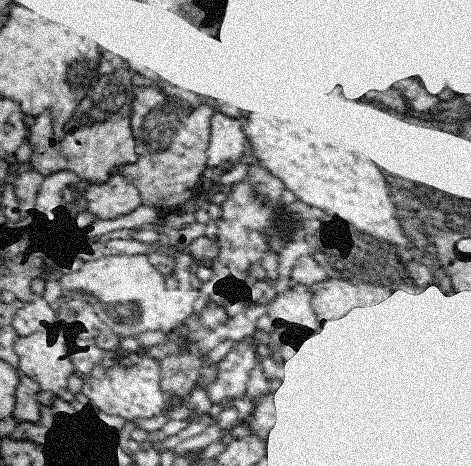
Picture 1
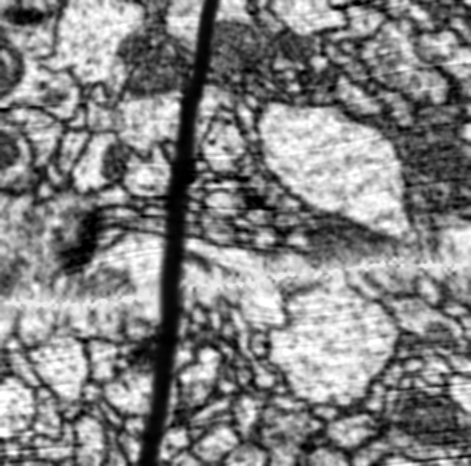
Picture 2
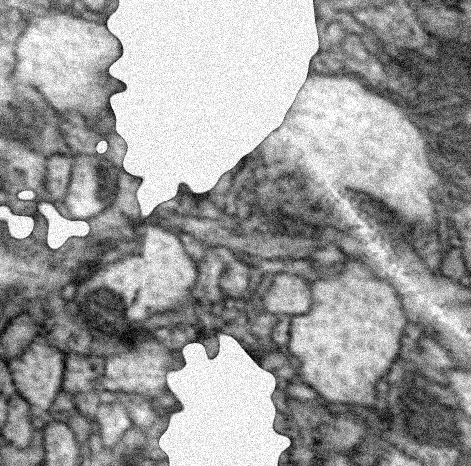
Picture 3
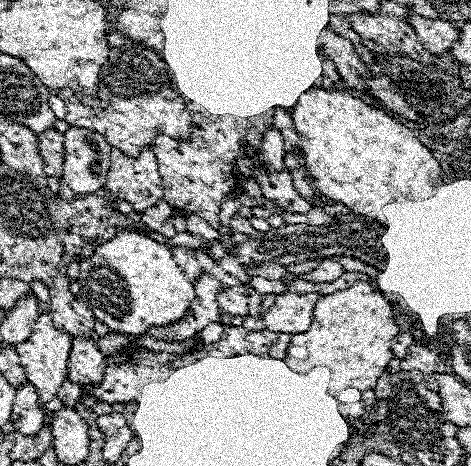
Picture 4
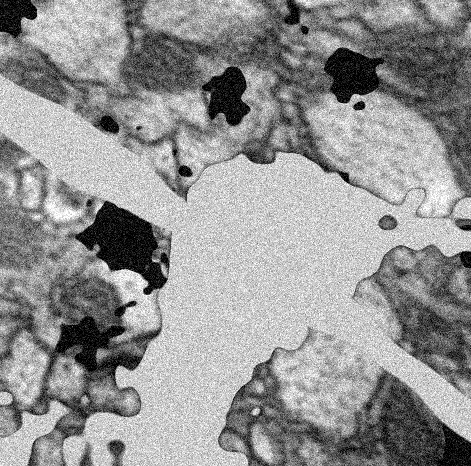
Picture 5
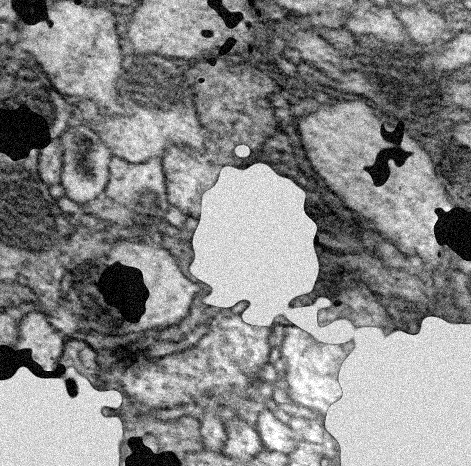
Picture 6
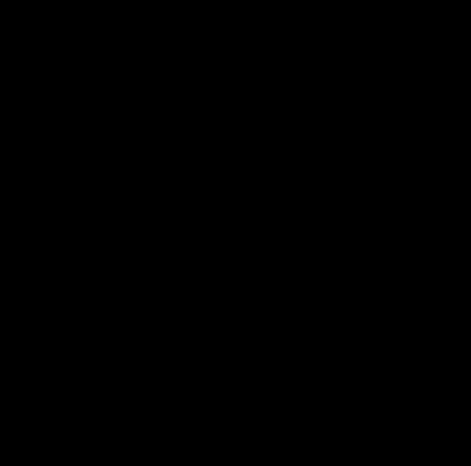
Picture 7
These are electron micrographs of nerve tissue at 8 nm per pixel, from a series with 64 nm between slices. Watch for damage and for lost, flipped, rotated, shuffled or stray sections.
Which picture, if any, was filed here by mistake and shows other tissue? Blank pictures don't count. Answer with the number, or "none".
none

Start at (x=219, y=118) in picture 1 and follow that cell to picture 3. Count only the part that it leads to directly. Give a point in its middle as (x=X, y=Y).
(x=275, y=149)

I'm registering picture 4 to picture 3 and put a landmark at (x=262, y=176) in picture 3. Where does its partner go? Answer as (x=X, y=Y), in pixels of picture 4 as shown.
(x=258, y=200)

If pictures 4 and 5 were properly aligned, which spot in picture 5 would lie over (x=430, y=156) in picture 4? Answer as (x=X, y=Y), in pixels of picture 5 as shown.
(x=436, y=134)

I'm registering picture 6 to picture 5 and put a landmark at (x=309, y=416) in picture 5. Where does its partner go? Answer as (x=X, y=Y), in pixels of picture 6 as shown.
(x=319, y=401)

